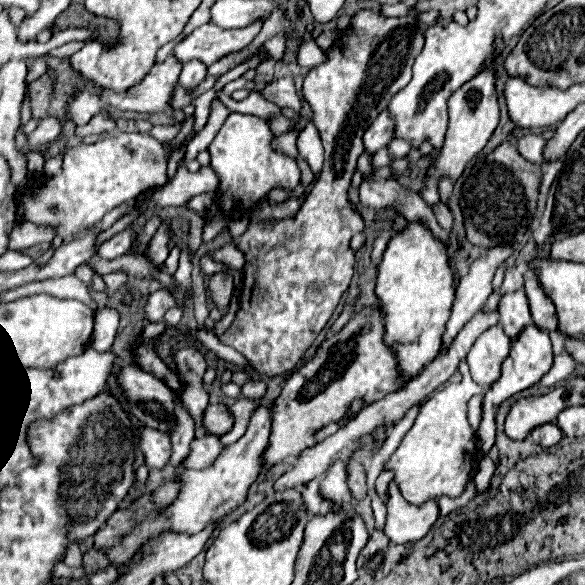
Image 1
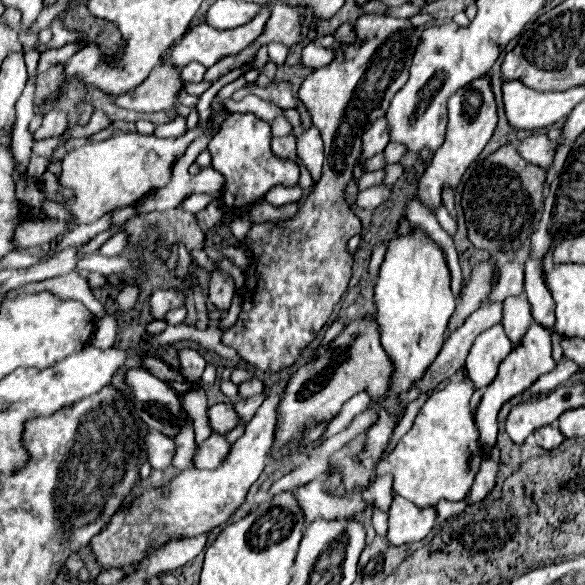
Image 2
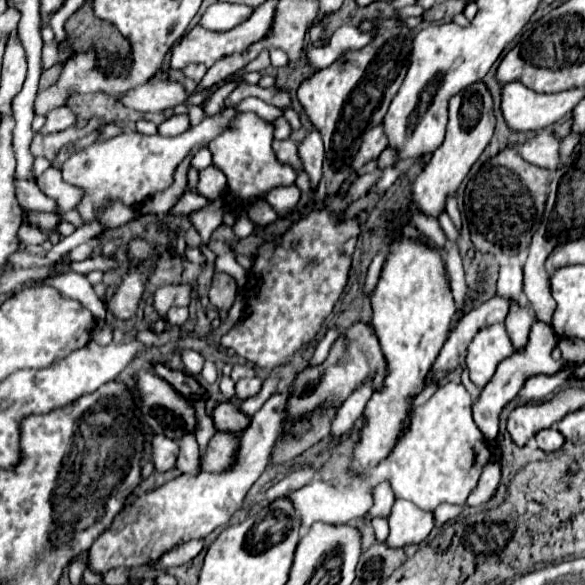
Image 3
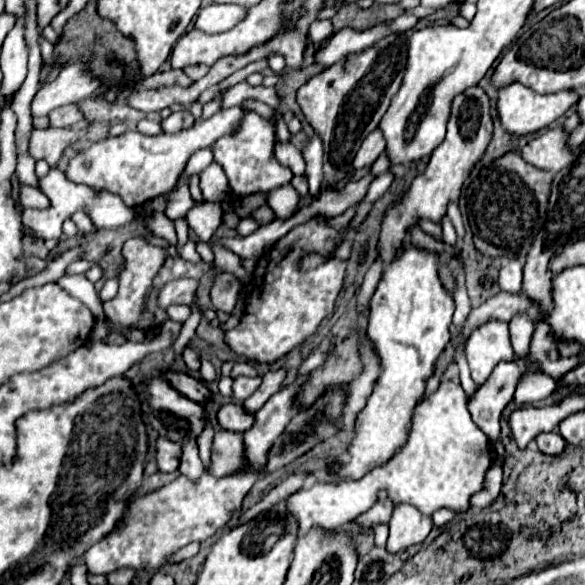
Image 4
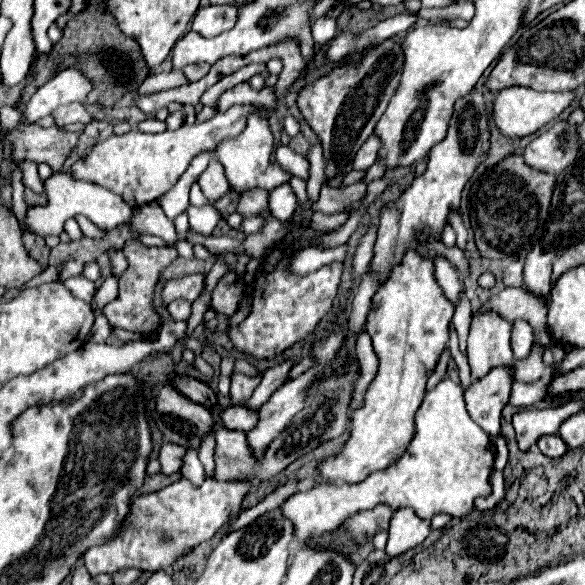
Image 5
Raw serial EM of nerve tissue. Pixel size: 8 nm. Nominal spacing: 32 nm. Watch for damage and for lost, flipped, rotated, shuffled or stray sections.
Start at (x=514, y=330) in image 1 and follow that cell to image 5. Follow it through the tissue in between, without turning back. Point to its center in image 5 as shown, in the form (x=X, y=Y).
(x=522, y=339)

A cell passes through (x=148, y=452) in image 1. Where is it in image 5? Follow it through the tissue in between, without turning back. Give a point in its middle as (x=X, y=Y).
(x=171, y=457)

